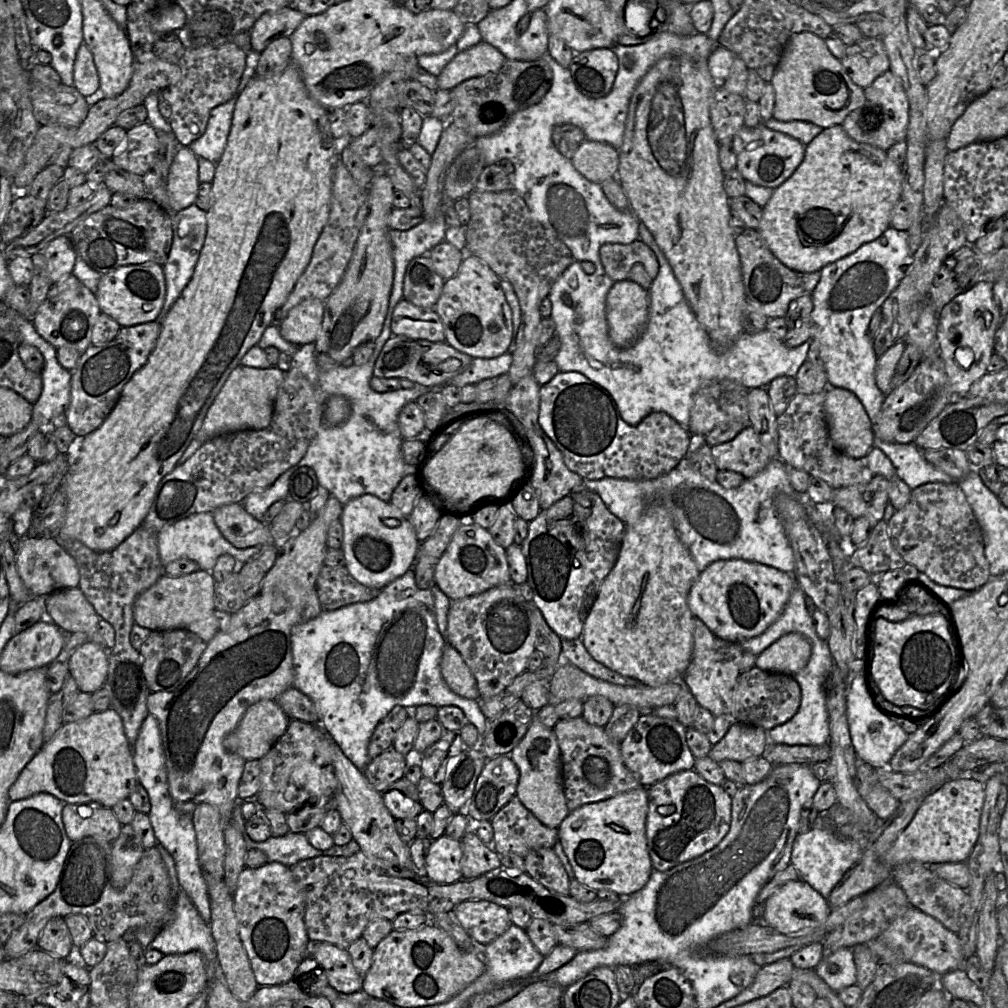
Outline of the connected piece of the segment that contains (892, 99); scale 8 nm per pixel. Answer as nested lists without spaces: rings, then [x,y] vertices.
[[[890,70],[879,76],[864,89],[865,104],[850,112],[841,123],[849,137],[887,150],[895,143],[906,140],[910,104],[901,81]]]

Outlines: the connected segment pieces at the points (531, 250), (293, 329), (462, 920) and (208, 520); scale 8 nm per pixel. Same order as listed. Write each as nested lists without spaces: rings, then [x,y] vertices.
[[[513,189],[498,192],[473,190],[467,196],[470,219],[465,226],[467,254],[482,259],[500,279],[507,279],[515,290],[521,308],[521,324],[508,375],[512,384],[532,375],[537,361],[540,305],[558,277],[572,263],[569,248],[531,214],[523,198]]]
[[[311,298],[293,307],[279,326],[281,336],[302,346],[315,343],[322,327],[325,301]]]
[[[467,900],[453,909],[461,927],[475,942],[486,946],[513,923],[508,908],[487,900]]]
[[[211,512],[194,513],[177,522],[164,526],[157,534],[158,550],[162,566],[170,562],[185,558],[196,562],[199,569],[209,571],[214,568],[218,557],[223,554],[233,556],[239,564],[250,561],[261,550],[261,546],[252,546],[245,549],[233,546],[218,529]]]

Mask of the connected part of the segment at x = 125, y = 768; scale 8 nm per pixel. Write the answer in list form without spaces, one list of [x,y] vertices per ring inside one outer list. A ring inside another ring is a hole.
[[[109,708],[103,712],[94,712],[79,721],[65,723],[21,771],[9,789],[9,798],[17,801],[44,792],[64,803],[112,808],[128,799],[138,783],[132,748],[124,732],[122,719],[113,708]]]

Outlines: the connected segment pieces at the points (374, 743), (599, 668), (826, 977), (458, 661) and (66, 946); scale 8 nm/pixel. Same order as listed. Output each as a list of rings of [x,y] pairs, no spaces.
[[[395,706],[388,715],[379,722],[368,745],[370,760],[392,748],[398,731],[410,714],[412,714],[411,710],[403,706]]]
[[[581,638],[574,640],[561,639],[561,652],[563,660],[568,661],[597,679],[623,686],[643,684],[635,678],[623,676],[597,662],[587,652]]]
[[[841,948],[837,950],[823,958],[814,970],[836,993],[857,983],[852,949]]]
[[[449,643],[443,649],[441,674],[448,687],[467,699],[480,699],[477,681],[460,653]]]
[[[51,918],[43,928],[37,947],[45,952],[67,959],[73,947],[65,918]]]

